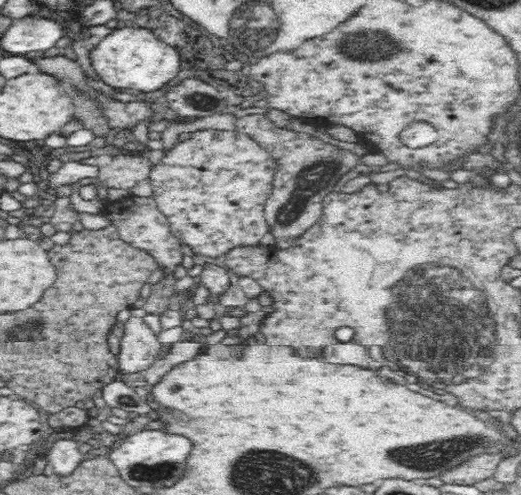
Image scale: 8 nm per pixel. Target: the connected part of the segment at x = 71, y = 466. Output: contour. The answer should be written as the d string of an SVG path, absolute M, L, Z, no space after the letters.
M68 434L52 441L48 464L54 468L54 473L65 476L76 471L83 461L83 454L80 453L78 444L75 436Z

